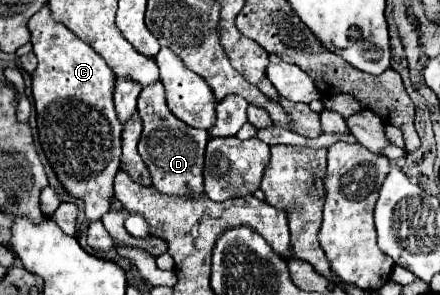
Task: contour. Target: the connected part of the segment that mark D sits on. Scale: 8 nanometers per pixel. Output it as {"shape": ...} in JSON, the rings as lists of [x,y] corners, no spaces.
{"shape":[[[161,83],[153,87],[145,87],[137,101],[139,117],[143,121],[143,133],[139,139],[139,155],[151,173],[153,187],[159,193],[171,197],[197,197],[203,195],[203,161],[205,161],[205,145],[209,133],[205,129],[189,127],[171,115],[165,103],[165,91]]]}

